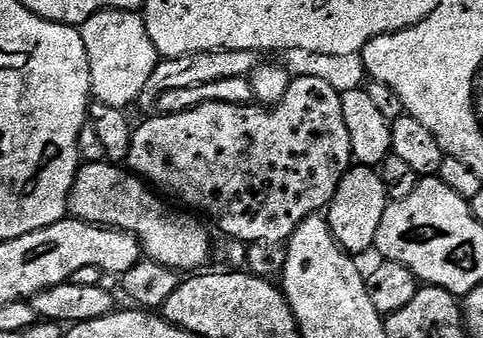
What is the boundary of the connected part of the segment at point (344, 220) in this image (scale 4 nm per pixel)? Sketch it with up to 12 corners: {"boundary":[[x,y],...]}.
{"boundary":[[353,165],[326,218],[353,257],[376,246],[390,200],[379,170]]}

